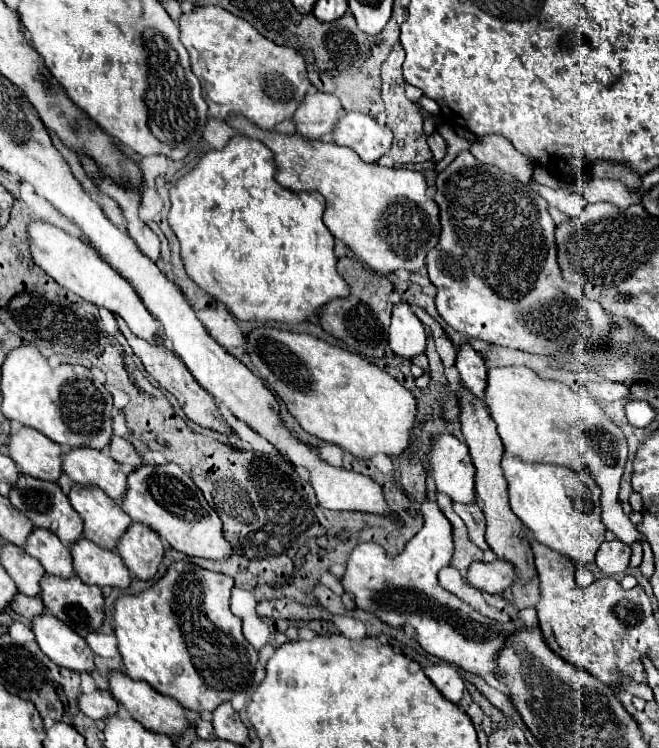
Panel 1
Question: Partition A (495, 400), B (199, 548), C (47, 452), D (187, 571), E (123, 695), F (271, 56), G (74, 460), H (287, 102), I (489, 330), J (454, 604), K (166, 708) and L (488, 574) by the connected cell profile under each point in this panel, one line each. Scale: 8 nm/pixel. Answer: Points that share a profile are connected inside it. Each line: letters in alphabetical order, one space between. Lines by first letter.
A
B
C
D
E K
F H
G
I
J
L

